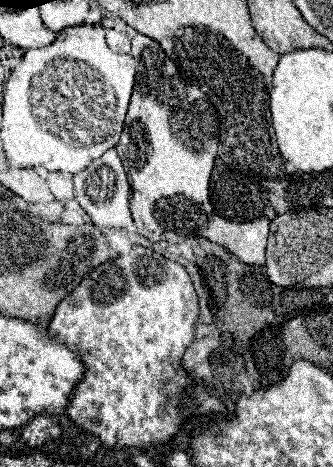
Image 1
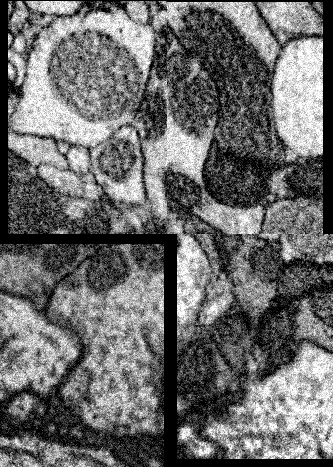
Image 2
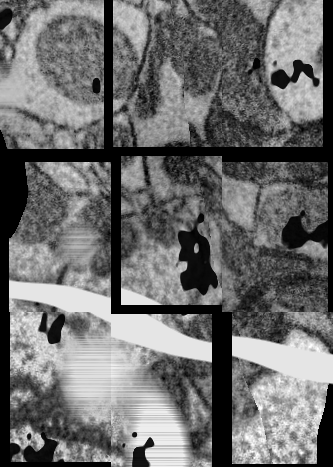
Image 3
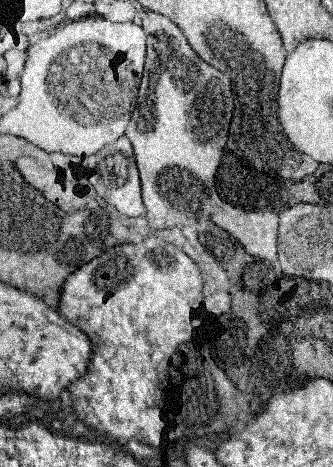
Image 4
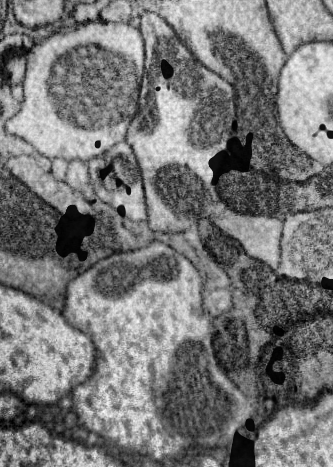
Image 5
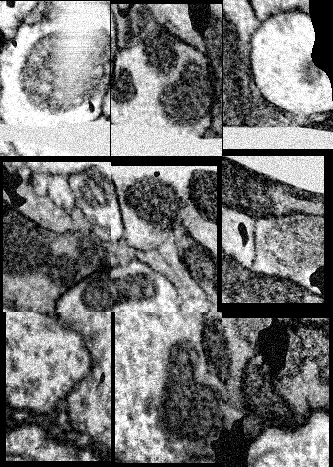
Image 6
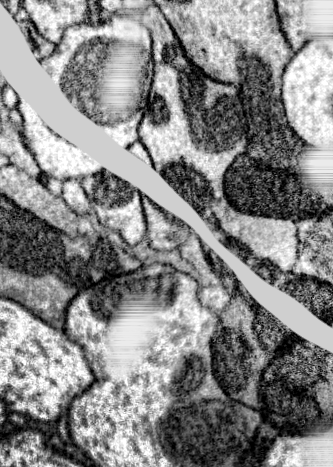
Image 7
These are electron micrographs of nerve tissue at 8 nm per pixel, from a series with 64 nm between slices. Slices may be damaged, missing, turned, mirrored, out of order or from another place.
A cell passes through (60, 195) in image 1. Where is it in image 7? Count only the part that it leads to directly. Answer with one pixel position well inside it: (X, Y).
(73, 194)

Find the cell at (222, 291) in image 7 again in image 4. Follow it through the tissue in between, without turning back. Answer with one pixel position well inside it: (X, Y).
(218, 305)

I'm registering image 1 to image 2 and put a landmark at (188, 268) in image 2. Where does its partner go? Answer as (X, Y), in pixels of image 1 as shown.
(179, 302)

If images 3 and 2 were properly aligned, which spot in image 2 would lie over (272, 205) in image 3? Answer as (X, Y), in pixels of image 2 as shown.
(280, 228)

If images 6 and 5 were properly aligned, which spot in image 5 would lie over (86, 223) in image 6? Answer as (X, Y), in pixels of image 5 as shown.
(105, 211)

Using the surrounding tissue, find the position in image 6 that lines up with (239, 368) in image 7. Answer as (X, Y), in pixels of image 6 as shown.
(225, 370)

